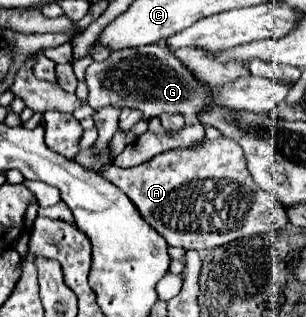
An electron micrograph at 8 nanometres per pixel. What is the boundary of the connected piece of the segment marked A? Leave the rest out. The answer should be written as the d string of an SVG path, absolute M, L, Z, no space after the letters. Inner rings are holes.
M225 136L207 140L203 148L165 152L135 168L111 166L103 172L103 178L131 196L133 204L141 210L141 216L161 236L169 236L169 244L177 244L185 250L217 248L237 238L279 230L289 222L281 200L275 194L263 192L253 182L241 146ZM223 208L227 208L225 220L221 218Z

